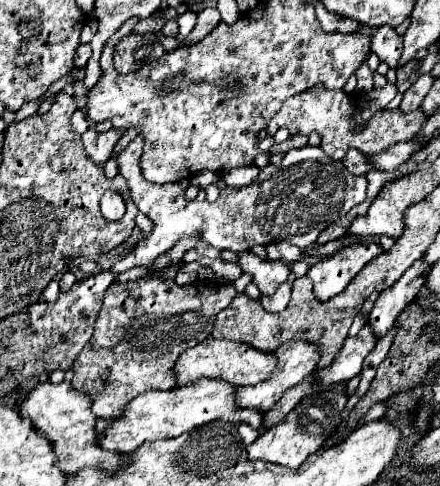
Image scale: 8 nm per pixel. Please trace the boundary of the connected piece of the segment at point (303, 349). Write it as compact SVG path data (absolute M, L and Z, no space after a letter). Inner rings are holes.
M288 340L284 342L276 352L276 358L278 358L278 366L274 368L272 376L266 380L266 382L260 382L256 386L242 386L242 388L236 388L236 406L238 408L254 408L254 410L260 410L260 412L268 412L276 402L278 398L292 386L296 386L298 382L302 382L318 364L320 360L320 352L318 352L318 346L316 344L310 344L310 342L302 342L302 340Z

